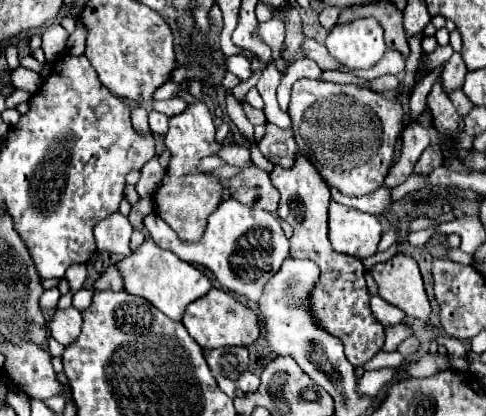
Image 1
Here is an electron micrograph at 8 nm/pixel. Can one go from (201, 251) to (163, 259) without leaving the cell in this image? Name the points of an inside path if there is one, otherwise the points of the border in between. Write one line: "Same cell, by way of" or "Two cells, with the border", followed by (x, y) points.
Two cells, with the border (150, 237), (160, 248), (170, 250), (184, 260), (184, 262), (196, 265)

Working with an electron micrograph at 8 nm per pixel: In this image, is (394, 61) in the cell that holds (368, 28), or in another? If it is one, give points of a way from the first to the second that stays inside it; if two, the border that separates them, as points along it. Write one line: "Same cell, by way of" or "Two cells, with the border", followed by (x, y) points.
Two cells, with the border (354, 72), (366, 71), (367, 69), (375, 67), (376, 64), (380, 63), (380, 60), (383, 58), (383, 55), (387, 52), (387, 49)

